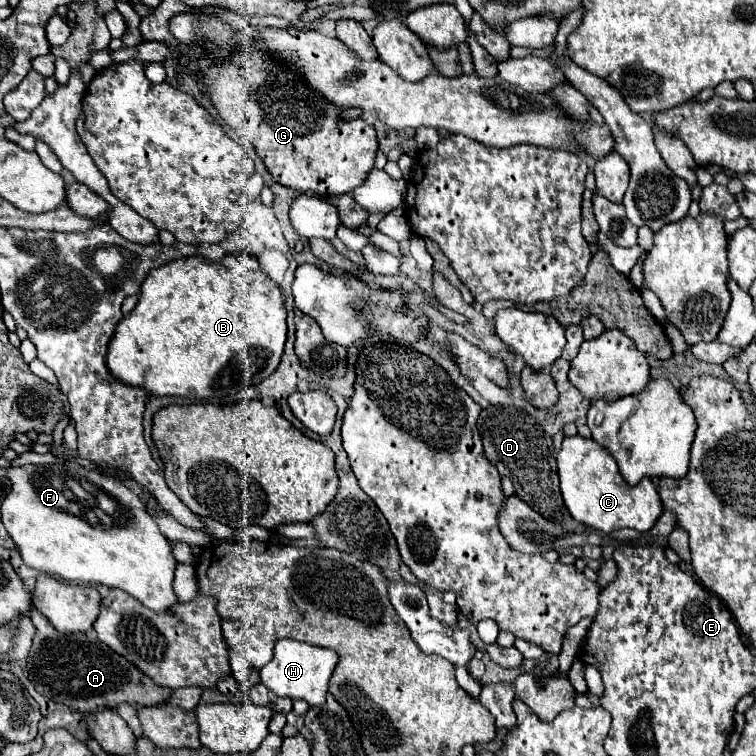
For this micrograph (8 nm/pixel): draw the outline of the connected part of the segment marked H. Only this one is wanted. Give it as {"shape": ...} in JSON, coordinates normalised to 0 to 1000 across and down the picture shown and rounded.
{"shape":[[[370,844],[362,852],[362,870],[344,886],[344,902],[354,907],[365,921],[399,923],[410,934],[423,934],[434,918],[434,899],[447,878],[447,865],[437,857],[413,854],[386,844]]]}

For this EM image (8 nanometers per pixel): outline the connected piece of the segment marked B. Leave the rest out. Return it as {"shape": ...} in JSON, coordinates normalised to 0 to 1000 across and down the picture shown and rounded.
{"shape":[[[320,333],[320,336],[296,336],[291,347],[278,347],[267,339],[249,339],[249,341],[235,341],[228,347],[220,347],[217,352],[201,357],[196,368],[188,376],[188,389],[180,402],[180,407],[161,421],[161,426],[153,431],[153,442],[146,452],[143,460],[143,487],[148,497],[156,503],[164,503],[164,508],[185,511],[196,521],[204,524],[241,524],[241,526],[254,526],[254,529],[275,529],[275,526],[291,526],[291,524],[307,524],[317,519],[325,511],[339,511],[344,503],[354,500],[370,481],[373,466],[376,466],[376,452],[378,452],[378,407],[376,407],[376,392],[373,381],[344,357],[344,347],[336,336]]]}

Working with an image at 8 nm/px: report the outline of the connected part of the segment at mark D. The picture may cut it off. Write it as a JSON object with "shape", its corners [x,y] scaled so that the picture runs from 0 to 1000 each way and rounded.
{"shape":[[[646,537],[632,553],[632,571],[638,577],[643,606],[659,619],[659,624],[680,638],[683,656],[704,667],[706,675],[720,680],[733,693],[751,698],[751,704],[772,704],[775,696],[762,690],[746,669],[738,646],[738,619],[733,606],[730,579],[720,574],[706,550],[683,537]]]}

